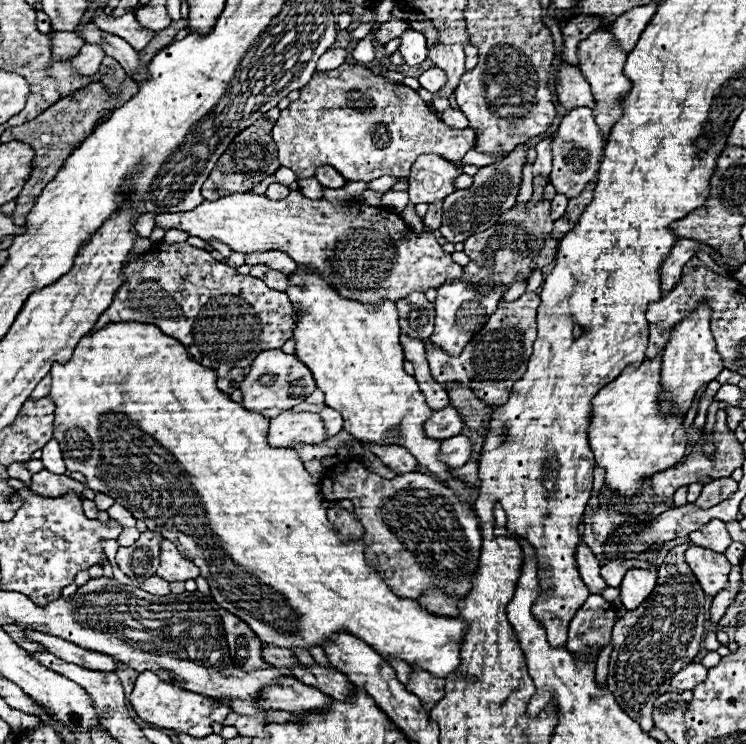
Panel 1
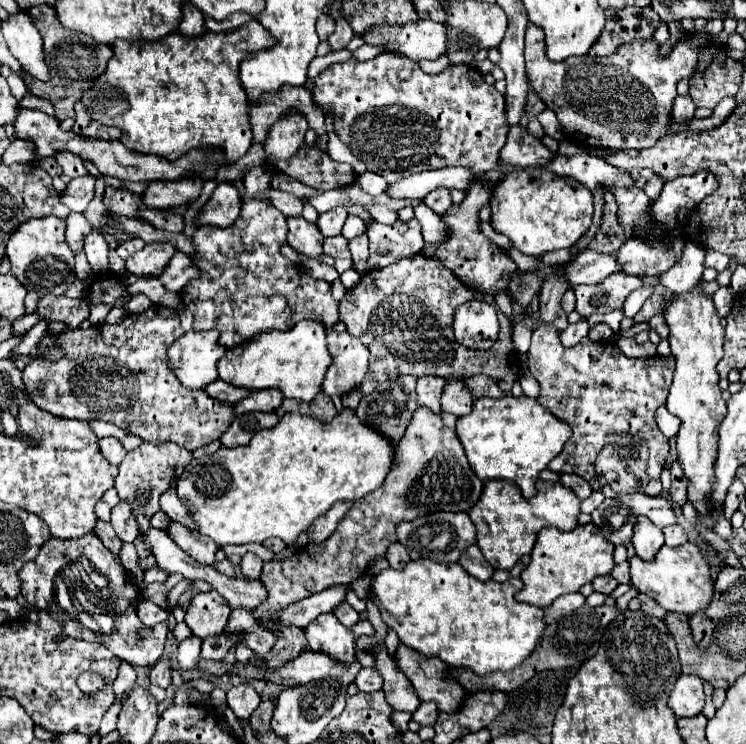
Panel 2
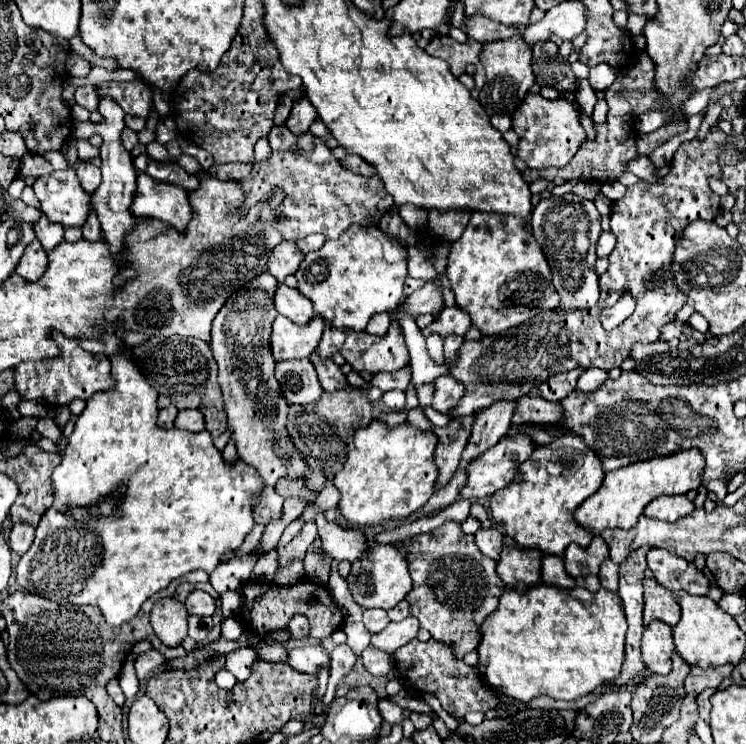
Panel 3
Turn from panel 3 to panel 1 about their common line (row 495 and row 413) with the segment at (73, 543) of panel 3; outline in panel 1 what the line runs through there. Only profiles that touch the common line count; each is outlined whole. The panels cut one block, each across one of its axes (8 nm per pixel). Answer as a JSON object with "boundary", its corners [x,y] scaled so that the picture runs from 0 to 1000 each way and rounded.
{"boundary":[[[180,433],[145,435],[142,441],[134,441],[131,446],[110,454],[92,487],[86,491],[72,488],[67,503],[70,503],[70,522],[64,535],[75,543],[72,589],[80,594],[88,629],[94,634],[113,637],[115,651],[123,659],[145,664],[158,677],[172,683],[180,691],[180,696],[193,699],[204,715],[214,715],[223,726],[228,726],[244,742],[244,747],[249,747],[268,763],[268,772],[282,785],[282,798],[287,801],[287,806],[300,820],[324,831],[354,866],[365,866],[370,871],[386,871],[386,874],[391,871],[416,874],[418,868],[432,871],[434,860],[445,858],[453,847],[466,847],[472,855],[480,855],[491,866],[496,866],[512,884],[536,884],[547,890],[552,898],[574,901],[579,909],[601,911],[617,898],[617,868],[622,863],[625,847],[630,844],[627,836],[622,831],[601,831],[601,828],[579,825],[568,820],[560,812],[560,806],[531,801],[523,793],[523,788],[515,782],[512,772],[504,769],[504,763],[491,755],[488,726],[485,723],[464,726],[464,728],[456,726],[453,712],[437,694],[437,685],[442,683],[442,672],[434,669],[432,651],[410,634],[397,605],[359,599],[357,589],[359,589],[362,565],[346,554],[330,551],[324,543],[311,540],[300,527],[295,527],[290,522],[290,500],[252,481],[249,468],[239,457],[217,449],[214,441],[206,441],[204,435],[180,435]]]}

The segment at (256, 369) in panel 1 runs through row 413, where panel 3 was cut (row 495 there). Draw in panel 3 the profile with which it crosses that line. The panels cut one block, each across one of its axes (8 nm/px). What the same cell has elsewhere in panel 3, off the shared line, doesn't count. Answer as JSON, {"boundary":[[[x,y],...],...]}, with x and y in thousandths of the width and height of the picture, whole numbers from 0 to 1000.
{"boundary":[[[359,366],[340,374],[332,384],[322,387],[303,403],[284,435],[287,484],[292,484],[292,516],[300,535],[300,551],[306,559],[308,591],[316,597],[319,616],[346,632],[354,645],[354,659],[343,669],[338,683],[343,704],[359,704],[378,694],[378,667],[367,661],[367,651],[378,640],[408,640],[413,632],[410,618],[399,613],[389,583],[383,581],[386,548],[378,522],[370,516],[370,487],[362,478],[362,441],[373,425],[367,414],[370,376]]]}

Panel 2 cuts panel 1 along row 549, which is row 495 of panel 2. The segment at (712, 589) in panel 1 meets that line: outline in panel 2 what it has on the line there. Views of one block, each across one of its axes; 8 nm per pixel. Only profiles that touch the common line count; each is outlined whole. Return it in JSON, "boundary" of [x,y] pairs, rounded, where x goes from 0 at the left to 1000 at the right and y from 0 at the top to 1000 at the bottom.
{"boundary":[[[938,376],[925,392],[903,395],[898,409],[893,409],[890,427],[898,441],[898,468],[906,481],[903,513],[893,538],[895,554],[914,565],[909,594],[909,618],[925,645],[922,672],[936,683],[936,688],[949,688],[952,651],[957,648],[957,618],[962,602],[962,575],[973,559],[973,540],[962,522],[960,489],[965,487],[971,470],[971,441],[965,438],[965,425],[954,406],[954,398],[941,390],[944,376]]]}

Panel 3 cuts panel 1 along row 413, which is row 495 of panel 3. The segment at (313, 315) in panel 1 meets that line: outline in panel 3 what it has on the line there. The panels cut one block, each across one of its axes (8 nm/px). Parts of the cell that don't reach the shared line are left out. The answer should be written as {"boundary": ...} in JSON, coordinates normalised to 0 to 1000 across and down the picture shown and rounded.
{"boundary":[[[499,565],[491,575],[480,575],[475,583],[475,602],[466,608],[466,616],[458,626],[458,634],[448,640],[448,653],[456,661],[453,685],[456,691],[480,707],[507,707],[517,699],[547,696],[550,691],[568,683],[574,669],[582,664],[582,648],[587,640],[587,629],[582,626],[582,602],[584,602],[582,581],[563,581],[552,570],[536,570],[528,575],[517,575],[512,567]]]}

